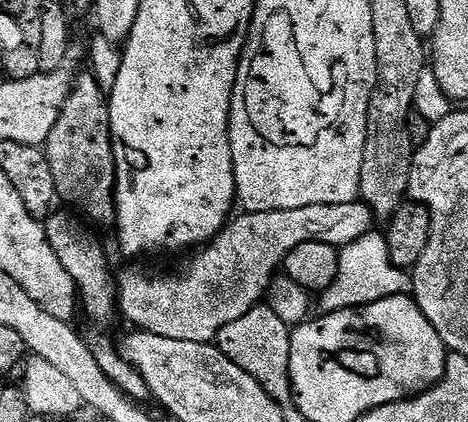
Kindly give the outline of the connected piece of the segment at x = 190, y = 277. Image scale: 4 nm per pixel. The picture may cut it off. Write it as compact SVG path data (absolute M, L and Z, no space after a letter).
M359 200L350 204L306 204L306 208L237 213L211 242L203 243L191 255L193 258L180 275L147 274L144 270L124 270L120 274L119 271L115 283L119 313L122 318L124 314L126 321L133 322L136 330L144 330L154 336L166 336L166 340L215 343L218 332L222 332L226 324L242 320L250 308L261 305L268 283L281 269L285 256L298 248L298 244L317 242L343 248L369 233L373 229L372 222L374 215L371 208Z

